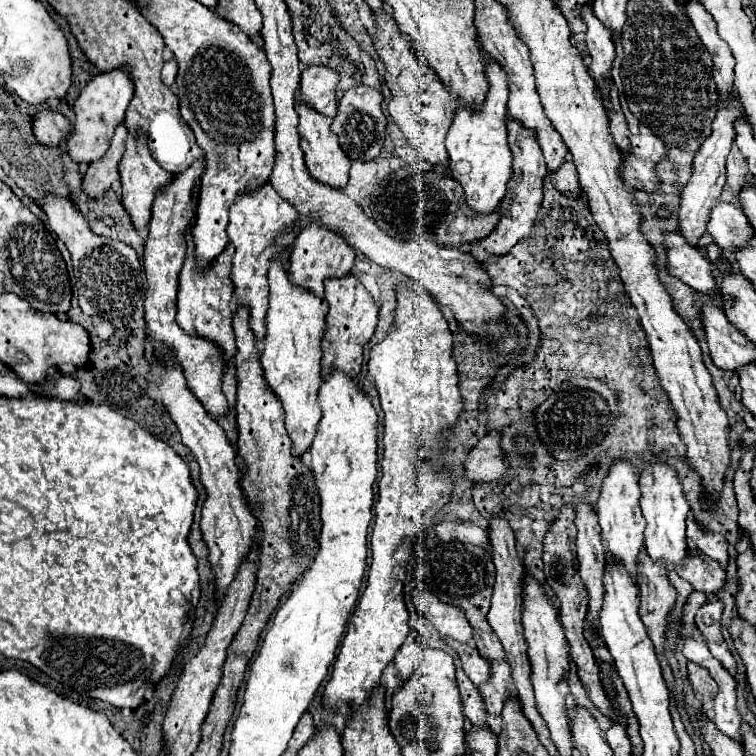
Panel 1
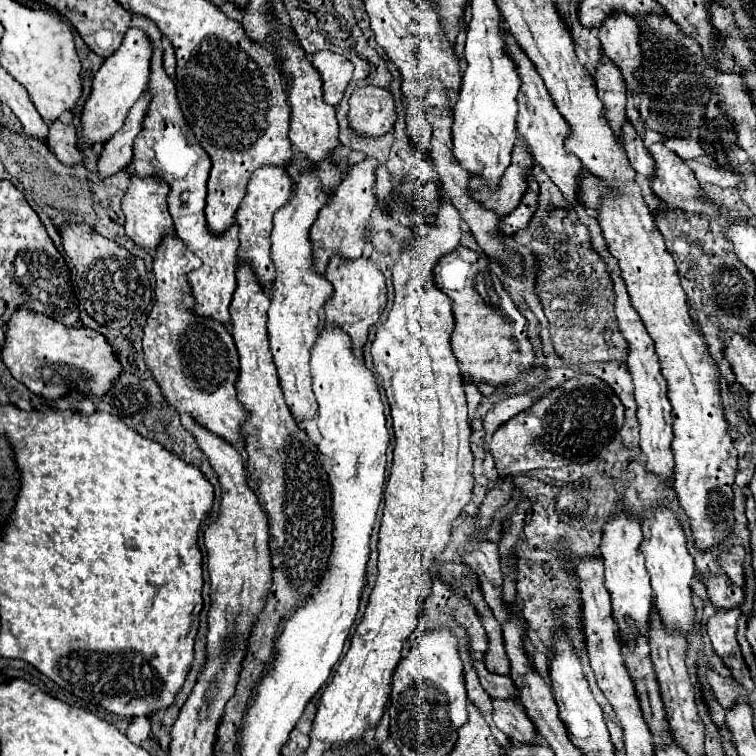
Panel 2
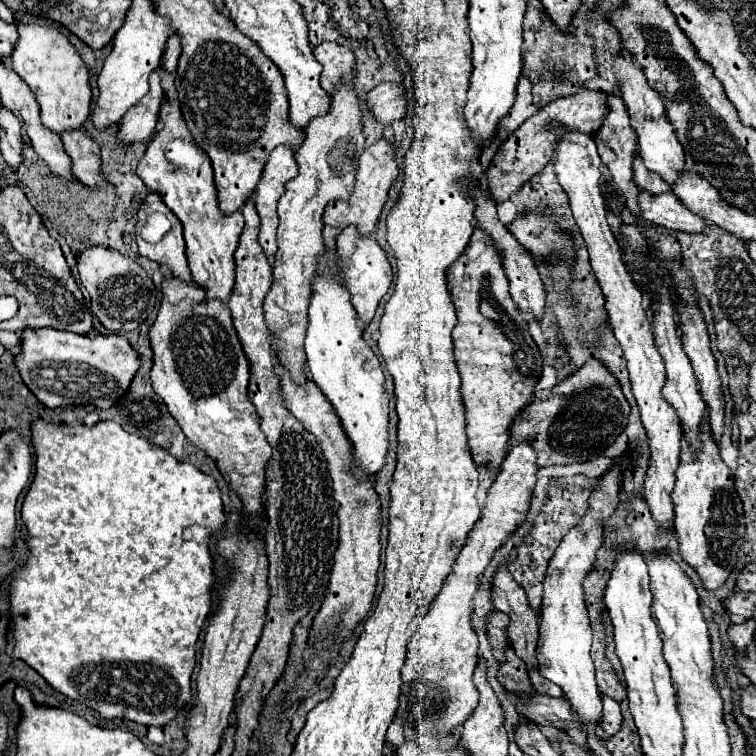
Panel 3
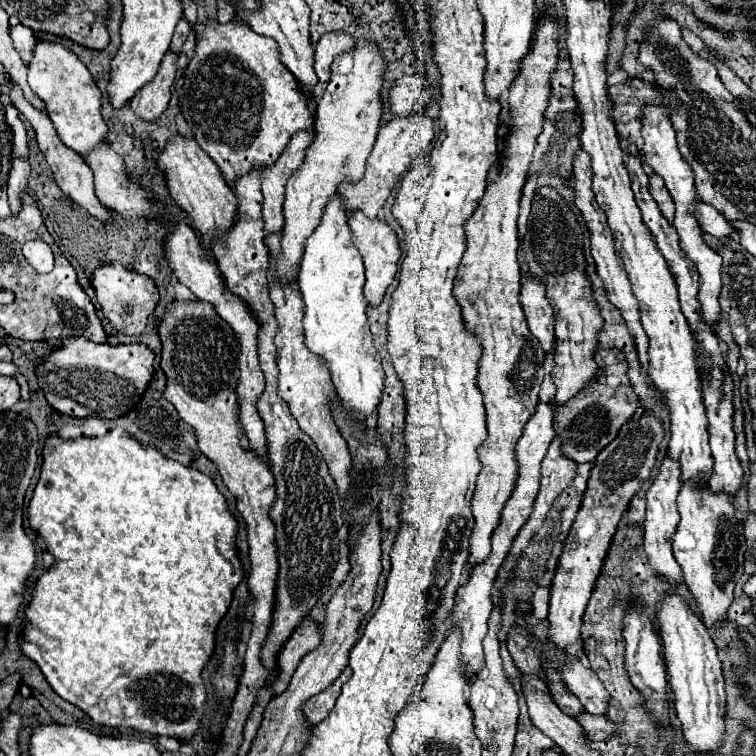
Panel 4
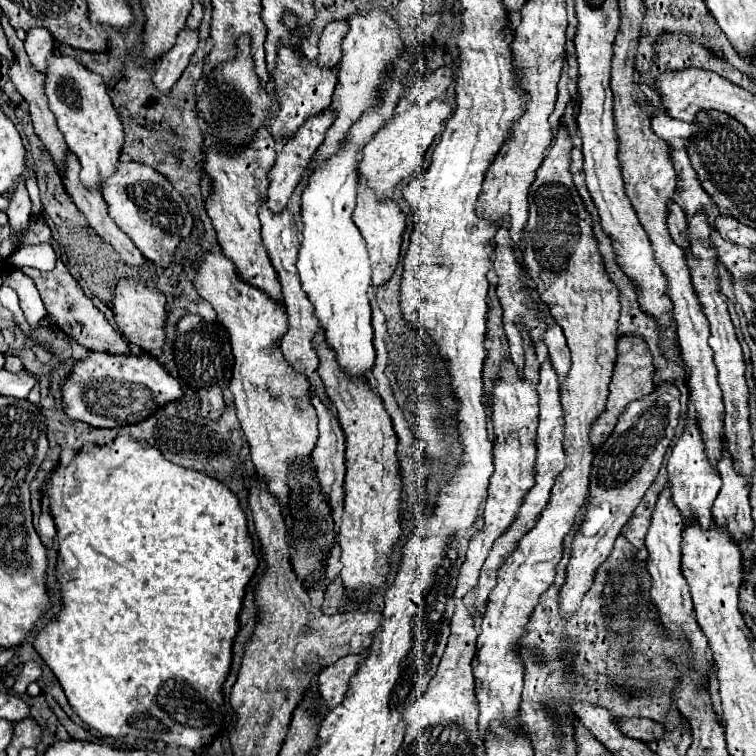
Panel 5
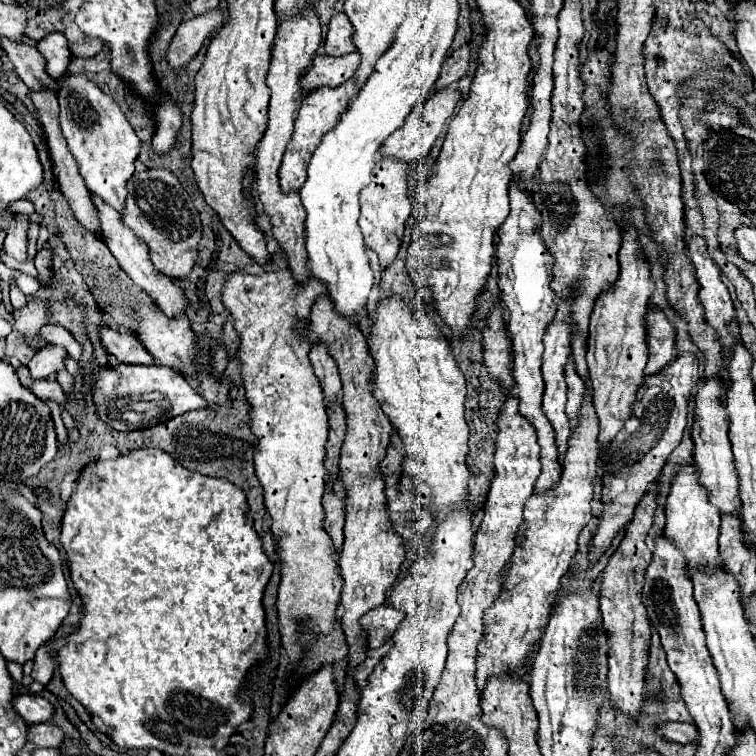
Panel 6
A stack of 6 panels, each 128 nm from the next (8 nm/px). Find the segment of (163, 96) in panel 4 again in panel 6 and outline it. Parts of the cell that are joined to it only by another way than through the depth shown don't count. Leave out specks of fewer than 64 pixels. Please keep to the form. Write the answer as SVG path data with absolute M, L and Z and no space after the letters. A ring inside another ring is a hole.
M212 8L200 16L184 18L168 48L166 58L168 58L170 66L180 68L180 66L188 64L196 56L196 52L200 50L204 40L212 32L216 32L222 24L224 24L224 12L220 8Z

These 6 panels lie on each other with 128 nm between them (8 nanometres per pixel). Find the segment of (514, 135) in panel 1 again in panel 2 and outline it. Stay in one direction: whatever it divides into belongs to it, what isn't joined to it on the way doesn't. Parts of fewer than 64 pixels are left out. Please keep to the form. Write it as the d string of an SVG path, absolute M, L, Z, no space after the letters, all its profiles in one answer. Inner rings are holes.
M534 182L528 184L526 194L522 196L520 204L500 222L500 230L508 236L516 234L518 230L528 226L528 220L532 218L532 214L536 212L536 198L538 198L538 186Z

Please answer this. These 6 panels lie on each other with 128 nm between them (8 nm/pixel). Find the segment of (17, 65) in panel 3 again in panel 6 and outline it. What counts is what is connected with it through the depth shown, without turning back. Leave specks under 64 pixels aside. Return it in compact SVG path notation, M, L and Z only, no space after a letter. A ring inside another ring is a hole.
M68 72L62 80L58 80L58 84L60 126L68 140L68 148L78 162L86 188L90 190L90 194L102 198L114 210L124 212L128 180L136 172L134 162L140 154L138 136L134 134L126 116L120 112L118 104L84 74Z

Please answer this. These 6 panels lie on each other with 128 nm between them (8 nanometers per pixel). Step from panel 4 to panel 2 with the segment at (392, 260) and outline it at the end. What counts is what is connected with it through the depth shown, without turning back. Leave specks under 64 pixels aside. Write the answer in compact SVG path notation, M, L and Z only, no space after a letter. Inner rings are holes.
M332 256L326 268L326 278L332 282L334 288L330 300L324 306L326 322L340 324L350 334L354 348L360 350L368 340L370 326L378 322L382 310L386 308L386 278L374 260L364 256L356 260L344 260L342 256Z

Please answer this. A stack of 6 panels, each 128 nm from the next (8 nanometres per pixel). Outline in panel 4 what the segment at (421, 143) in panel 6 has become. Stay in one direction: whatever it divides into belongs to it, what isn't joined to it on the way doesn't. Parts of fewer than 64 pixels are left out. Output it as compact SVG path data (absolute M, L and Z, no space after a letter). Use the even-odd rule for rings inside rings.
M416 112L416 114L408 114L408 116L394 116L390 122L386 122L378 130L376 144L366 160L364 178L358 182L344 182L338 188L340 196L346 202L346 208L348 210L358 208L368 218L376 218L378 210L384 206L392 188L396 188L400 178L404 176L404 172L408 172L412 168L412 162L428 150L434 136L436 136L434 134L434 120L430 116L426 116L424 112Z

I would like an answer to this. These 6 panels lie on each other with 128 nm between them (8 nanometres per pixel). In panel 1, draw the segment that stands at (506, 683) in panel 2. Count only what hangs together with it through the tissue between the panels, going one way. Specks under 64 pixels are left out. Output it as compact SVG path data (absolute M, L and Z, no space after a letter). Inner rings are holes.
M444 638L458 654L460 654L460 660L462 660L462 668L466 672L466 676L478 686L478 684L484 684L490 680L490 664L476 652L474 646L468 646L468 644L462 644L462 642L456 642L452 638Z

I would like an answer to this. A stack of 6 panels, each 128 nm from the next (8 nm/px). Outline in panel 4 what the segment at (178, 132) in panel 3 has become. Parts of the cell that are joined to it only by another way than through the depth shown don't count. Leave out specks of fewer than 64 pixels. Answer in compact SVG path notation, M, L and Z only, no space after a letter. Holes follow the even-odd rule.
M182 136L168 140L164 152L158 158L158 166L166 174L170 196L176 200L178 206L182 206L190 214L196 232L208 234L212 238L218 232L224 232L228 224L232 224L238 200L228 188L220 168L214 164L212 158L208 158L208 154L202 152L196 140L186 140Z

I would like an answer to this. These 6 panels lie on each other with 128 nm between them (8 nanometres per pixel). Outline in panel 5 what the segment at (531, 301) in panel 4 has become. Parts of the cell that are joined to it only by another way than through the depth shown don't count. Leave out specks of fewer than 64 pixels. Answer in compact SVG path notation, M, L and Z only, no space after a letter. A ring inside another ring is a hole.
M546 316L546 324L548 324L548 330L546 330L544 342L548 346L548 354L552 358L552 364L554 364L554 370L558 374L558 378L566 378L568 376L568 370L572 366L568 344L564 340L562 328L554 322L552 316Z

